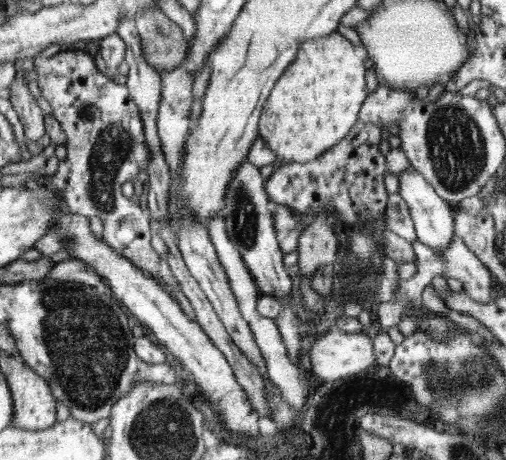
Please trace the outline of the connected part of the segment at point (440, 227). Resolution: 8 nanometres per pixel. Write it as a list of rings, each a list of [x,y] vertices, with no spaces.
[[[412,166],[406,172],[402,172],[399,179],[399,196],[408,206],[417,239],[420,239],[422,243],[426,243],[436,253],[442,253],[450,245],[455,230],[452,206],[446,200],[440,198],[434,188],[425,180],[425,176],[414,170]]]

